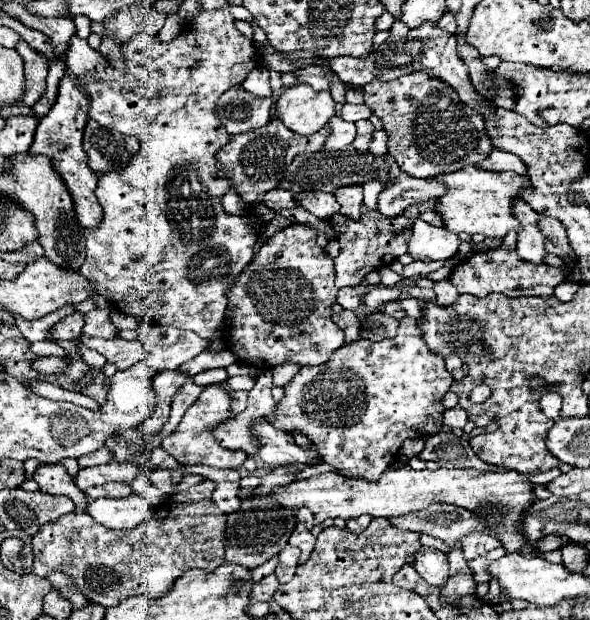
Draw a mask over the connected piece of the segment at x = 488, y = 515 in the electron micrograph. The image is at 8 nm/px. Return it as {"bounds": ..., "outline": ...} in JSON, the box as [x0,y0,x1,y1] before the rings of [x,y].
{"bounds":[226,465,532,569],"outline":[[[410,465],[390,467],[382,473],[378,481],[366,481],[362,477],[344,477],[338,473],[324,473],[304,481],[294,481],[286,487],[278,487],[274,493],[256,497],[250,495],[242,501],[240,509],[228,513],[226,517],[226,553],[228,563],[254,569],[274,555],[278,555],[290,537],[290,529],[296,527],[294,513],[308,507],[314,513],[316,523],[326,519],[354,519],[360,515],[370,517],[398,517],[412,511],[420,511],[432,503],[450,503],[482,515],[490,527],[498,531],[498,539],[506,551],[520,551],[526,545],[518,523],[522,521],[522,511],[532,503],[532,485],[524,475],[498,469],[498,471],[462,471],[462,469],[436,469],[436,471],[414,471]]]}

